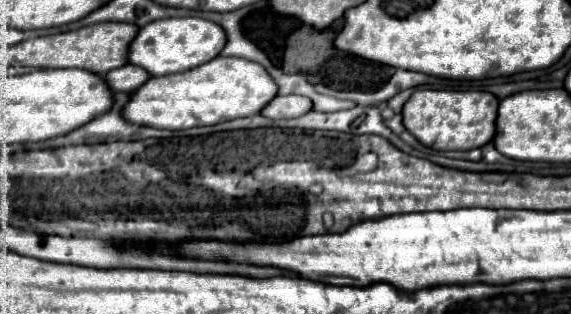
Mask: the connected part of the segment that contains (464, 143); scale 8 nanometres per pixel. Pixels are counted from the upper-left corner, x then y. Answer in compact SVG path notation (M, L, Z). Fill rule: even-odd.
M416 90L402 108L402 124L424 146L434 150L472 150L488 144L496 132L498 98L490 92L478 90Z

